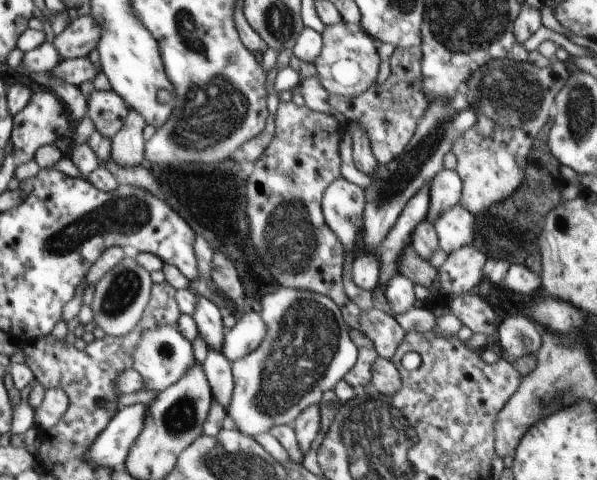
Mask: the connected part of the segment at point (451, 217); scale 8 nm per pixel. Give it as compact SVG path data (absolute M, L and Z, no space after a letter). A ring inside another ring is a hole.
M459 204L440 214L433 223L440 248L449 256L453 251L473 243L474 222L474 214Z

